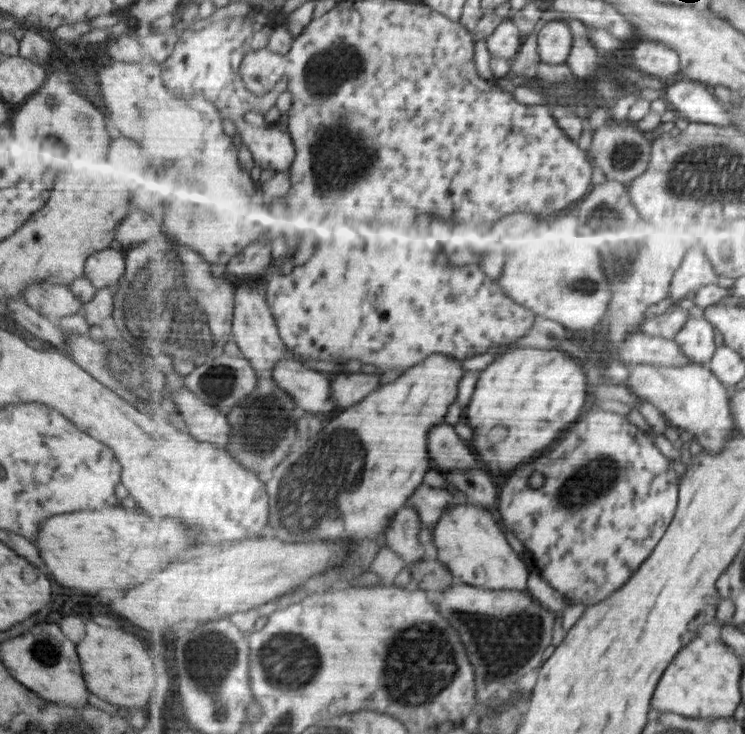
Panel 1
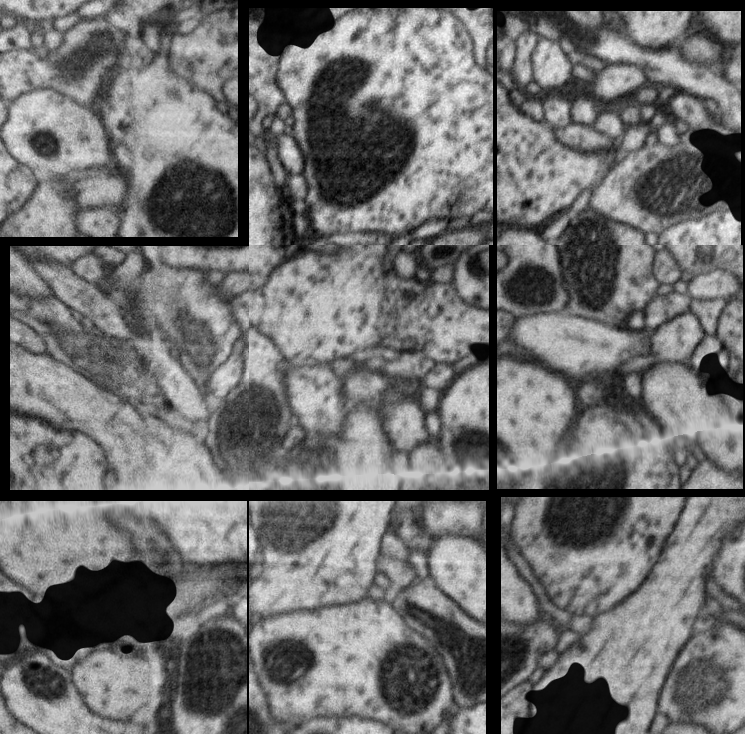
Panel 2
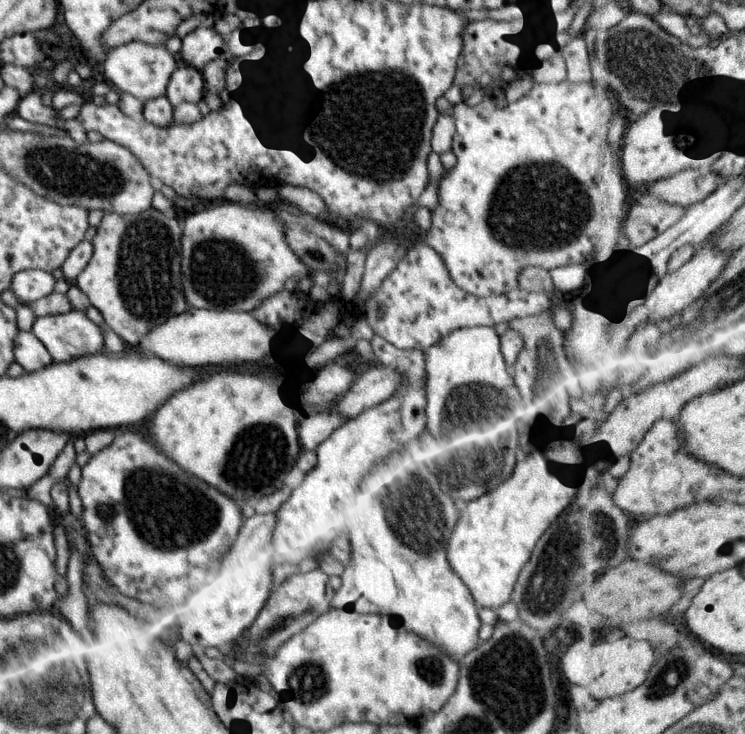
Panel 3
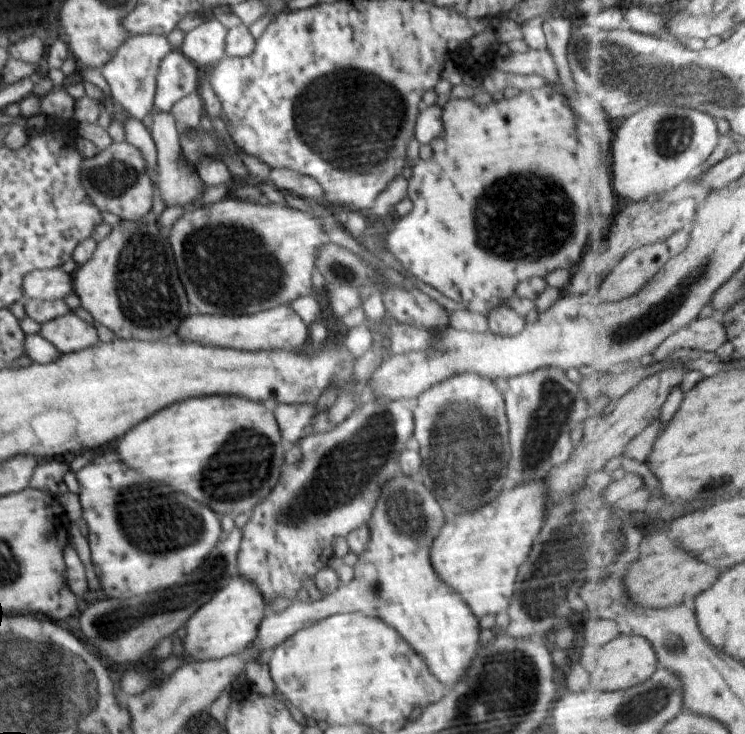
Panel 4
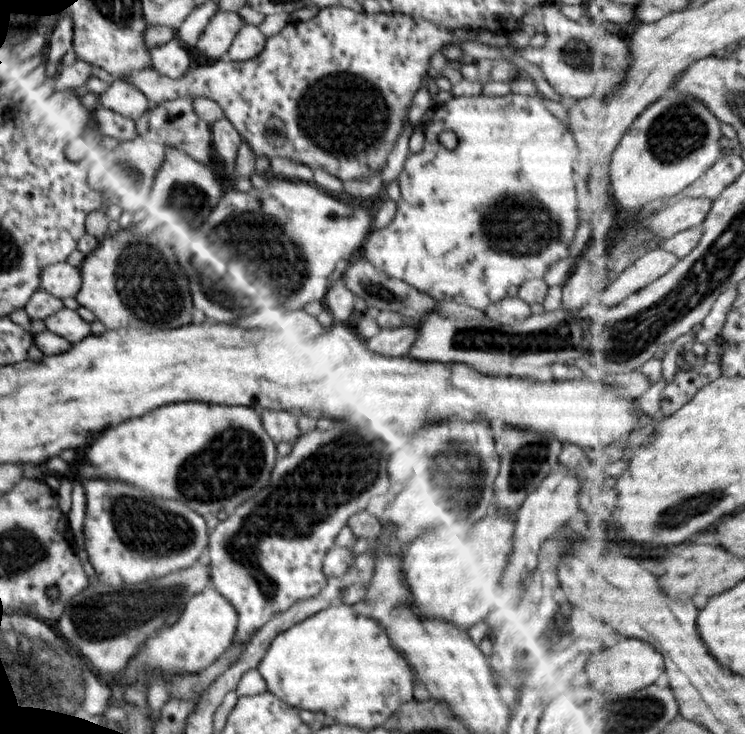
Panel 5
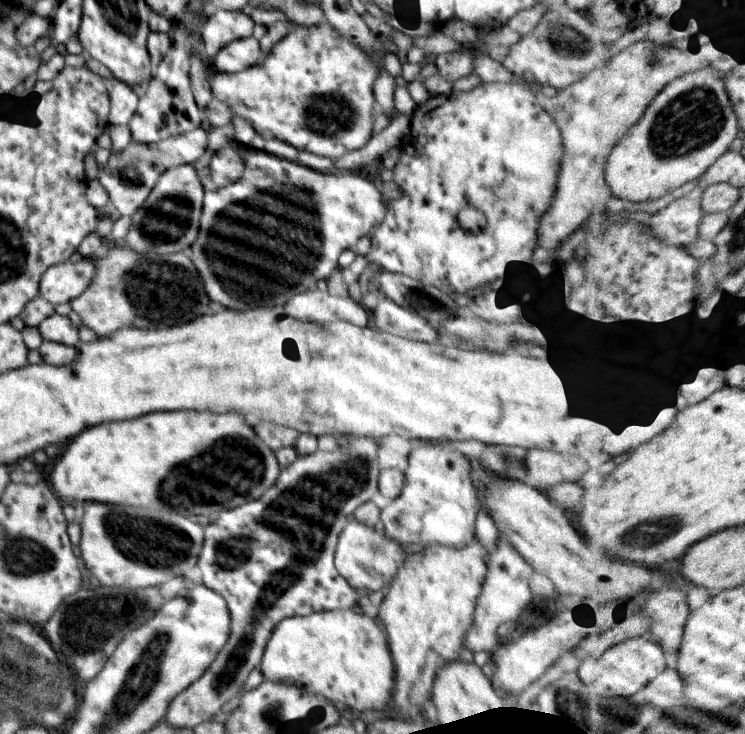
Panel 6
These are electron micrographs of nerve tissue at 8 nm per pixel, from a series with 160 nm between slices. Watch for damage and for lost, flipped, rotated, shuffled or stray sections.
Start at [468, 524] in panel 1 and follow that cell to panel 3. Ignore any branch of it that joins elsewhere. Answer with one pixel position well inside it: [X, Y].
[219, 616]

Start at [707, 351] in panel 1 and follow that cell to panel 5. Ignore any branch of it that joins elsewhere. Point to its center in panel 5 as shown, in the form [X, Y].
[66, 324]

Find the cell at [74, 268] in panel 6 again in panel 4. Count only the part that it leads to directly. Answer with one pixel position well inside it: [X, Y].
[52, 284]

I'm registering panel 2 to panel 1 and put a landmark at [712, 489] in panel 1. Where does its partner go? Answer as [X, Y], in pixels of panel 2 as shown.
[712, 483]

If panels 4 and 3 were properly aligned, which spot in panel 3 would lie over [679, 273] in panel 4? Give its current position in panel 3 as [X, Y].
[686, 270]

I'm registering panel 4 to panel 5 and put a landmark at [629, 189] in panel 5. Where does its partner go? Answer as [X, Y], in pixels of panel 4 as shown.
[626, 185]

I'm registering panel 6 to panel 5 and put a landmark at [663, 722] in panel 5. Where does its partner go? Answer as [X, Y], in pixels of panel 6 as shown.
[658, 720]

